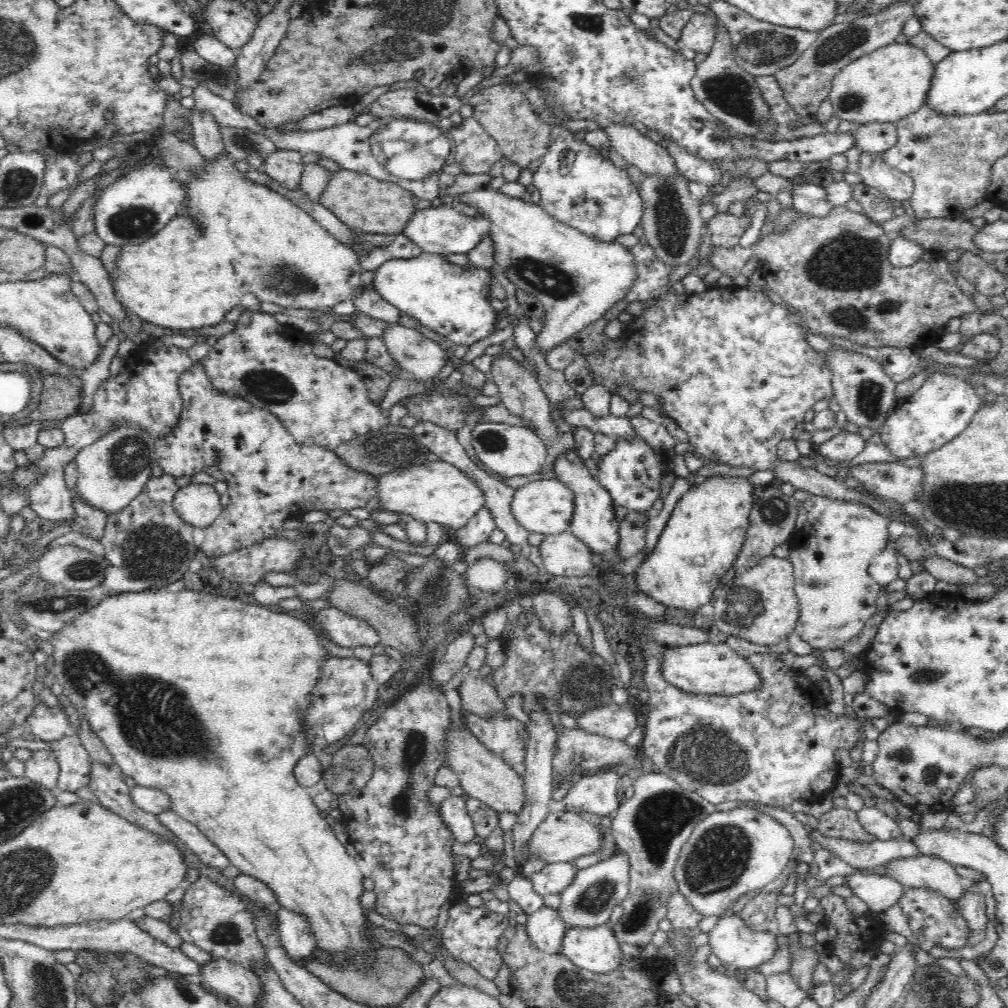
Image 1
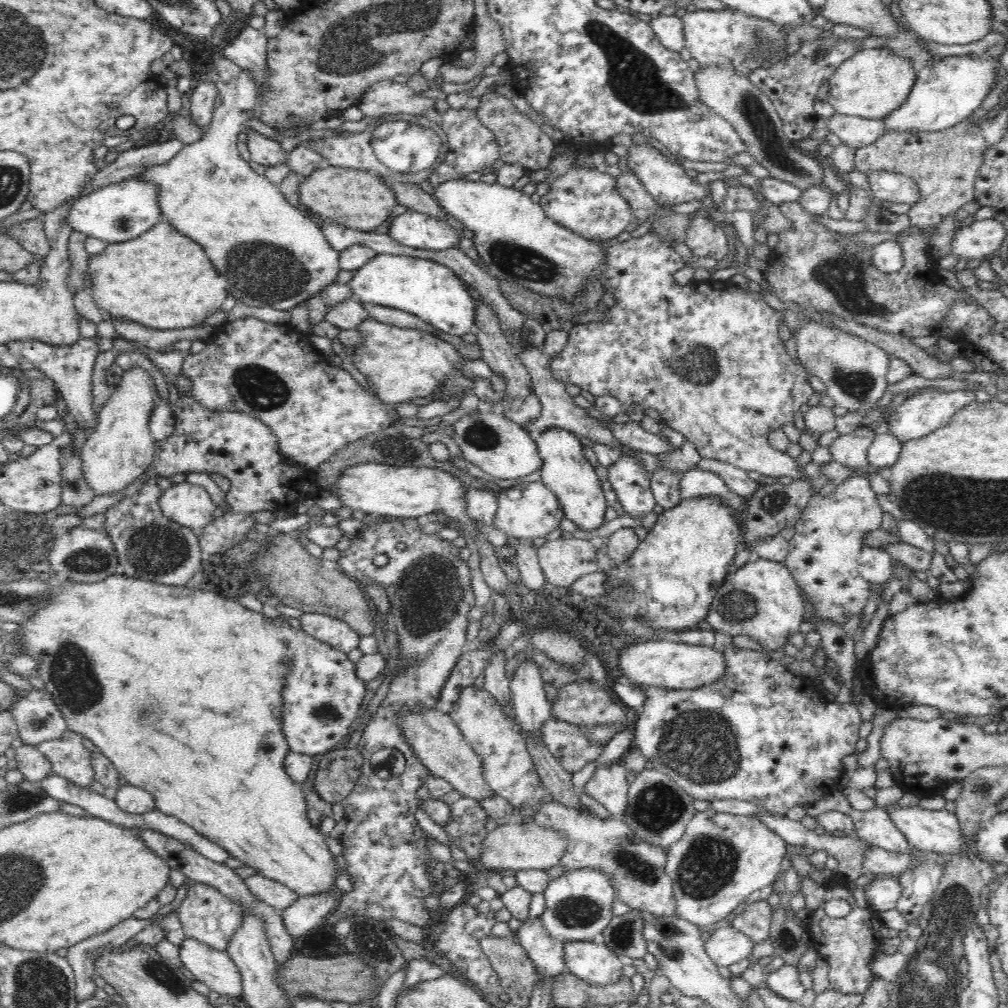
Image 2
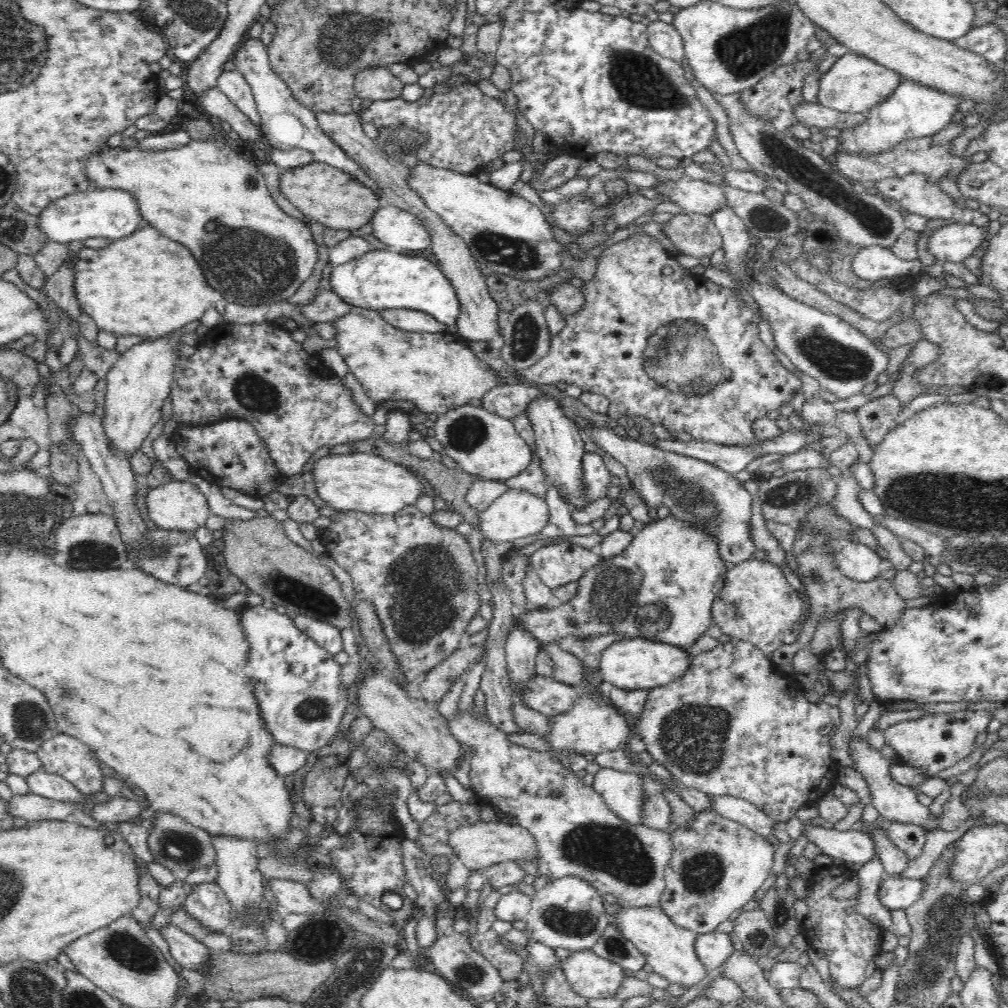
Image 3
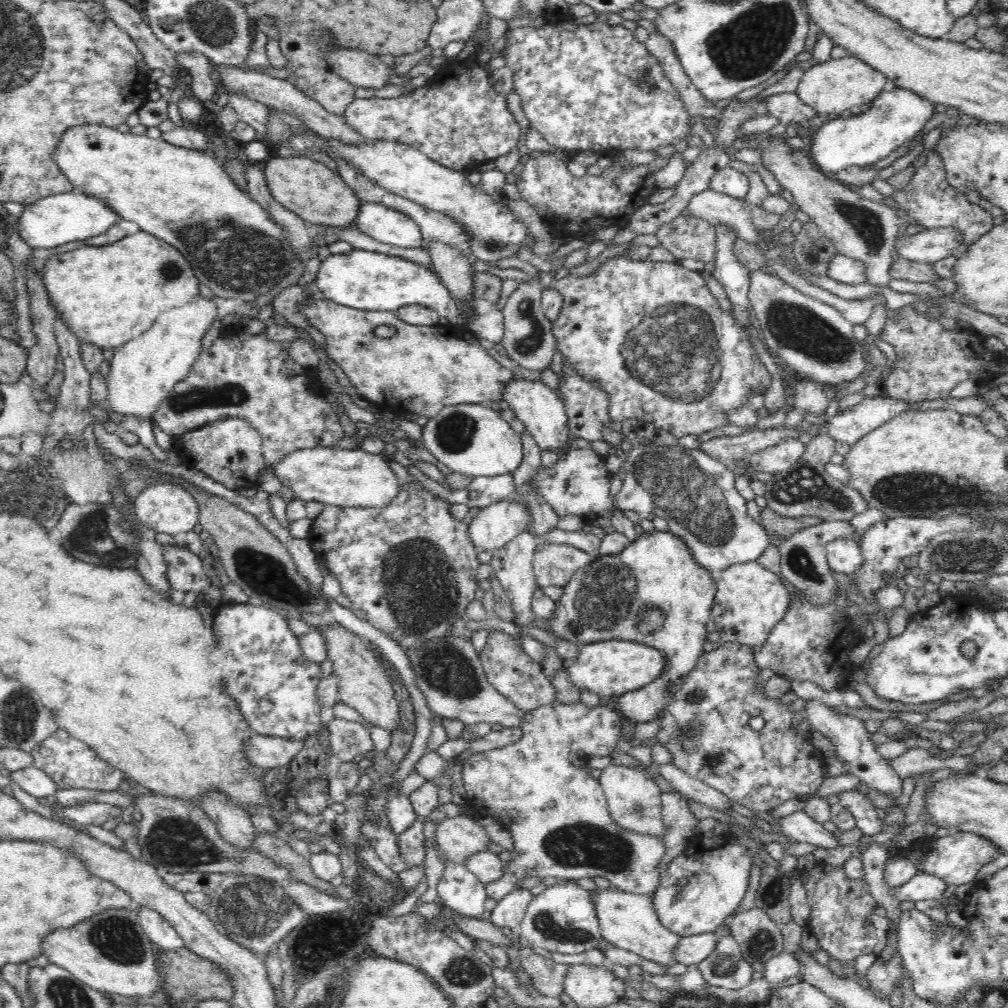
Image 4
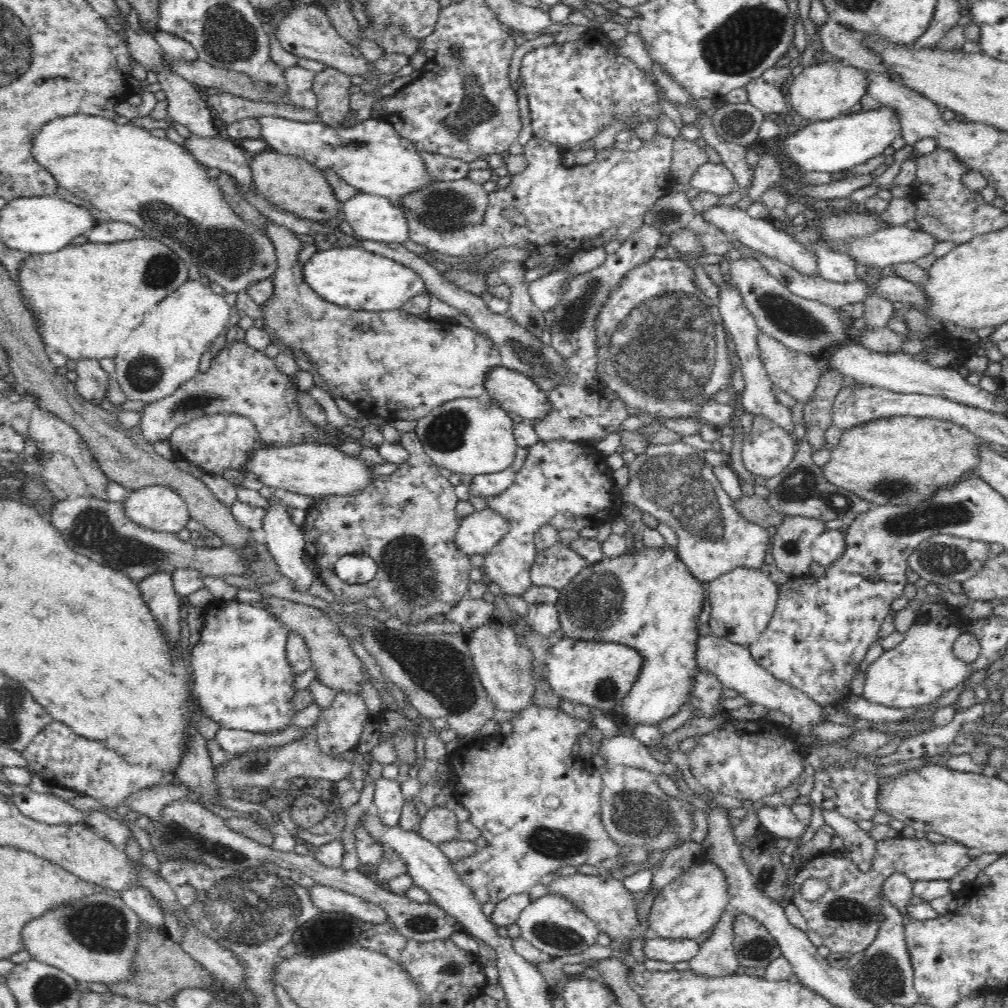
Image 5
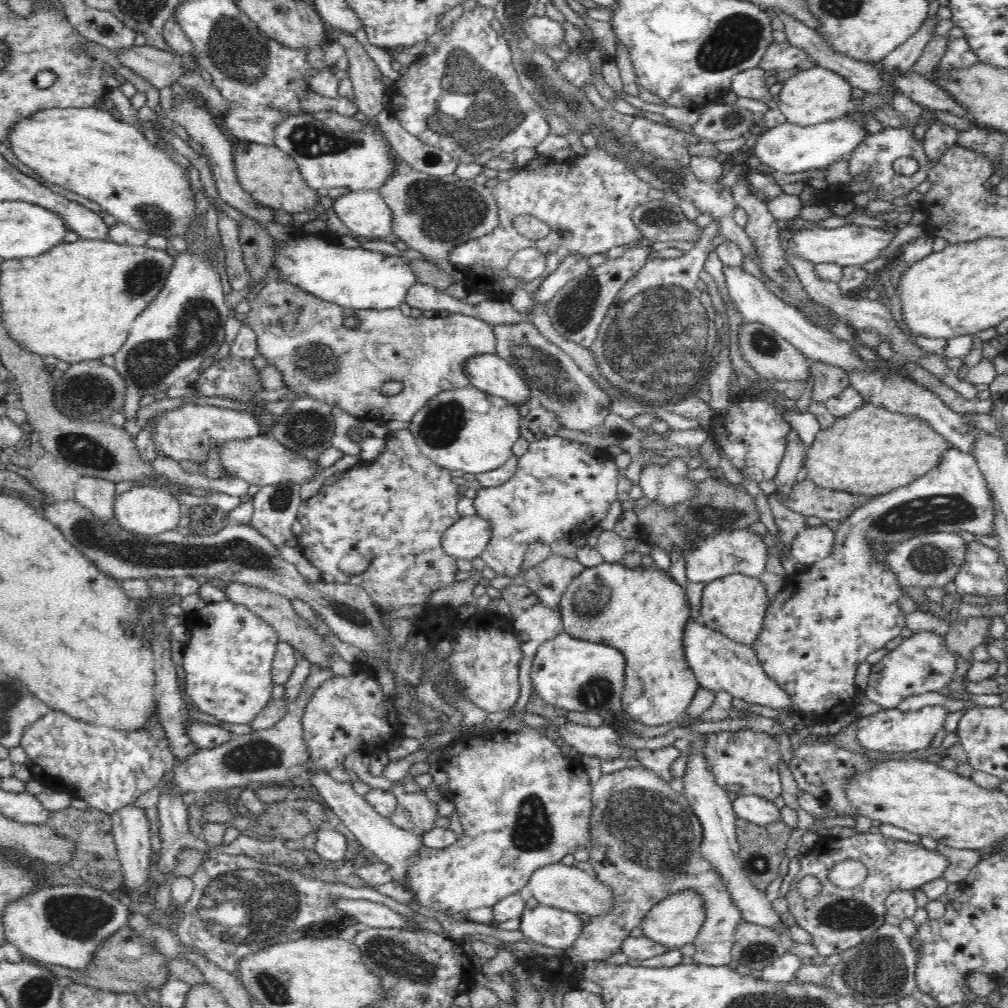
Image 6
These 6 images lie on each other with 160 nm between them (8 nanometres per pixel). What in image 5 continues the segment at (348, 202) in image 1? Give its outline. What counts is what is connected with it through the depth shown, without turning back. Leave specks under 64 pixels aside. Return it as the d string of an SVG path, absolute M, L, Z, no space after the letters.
M266 149L253 155L250 169L252 169L252 179L254 179L256 191L272 205L312 221L329 223L338 219L339 201L334 195L333 189L328 184L324 172L320 171L317 166L311 165L307 160Z

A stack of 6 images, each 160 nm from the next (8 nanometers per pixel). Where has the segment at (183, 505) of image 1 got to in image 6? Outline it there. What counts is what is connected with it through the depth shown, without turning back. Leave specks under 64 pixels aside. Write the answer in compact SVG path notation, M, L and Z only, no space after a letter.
M136 486L115 498L113 513L117 523L132 534L156 536L161 532L177 528L180 520L180 504L174 494L156 487Z

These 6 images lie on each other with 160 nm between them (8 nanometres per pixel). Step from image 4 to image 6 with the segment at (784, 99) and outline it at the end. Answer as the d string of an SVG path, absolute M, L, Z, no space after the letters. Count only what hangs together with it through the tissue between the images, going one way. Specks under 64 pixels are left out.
M754 67L753 69L743 70L731 78L731 90L737 96L752 98L752 100L762 100L767 104L770 98L770 86L766 85L764 69Z

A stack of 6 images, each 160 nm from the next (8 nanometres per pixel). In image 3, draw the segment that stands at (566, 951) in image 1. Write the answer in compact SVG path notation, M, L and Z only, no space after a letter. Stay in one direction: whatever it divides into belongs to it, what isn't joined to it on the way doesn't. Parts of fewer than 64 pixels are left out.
M591 949L571 952L567 959L560 962L562 970L572 987L572 990L584 998L612 998L618 992L620 985L624 982L626 971L622 966L600 958Z

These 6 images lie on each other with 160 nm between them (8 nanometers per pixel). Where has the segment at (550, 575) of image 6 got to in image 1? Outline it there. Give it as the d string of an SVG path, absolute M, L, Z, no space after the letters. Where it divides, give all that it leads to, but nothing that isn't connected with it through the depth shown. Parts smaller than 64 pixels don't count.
M570 530L546 535L539 545L544 568L552 577L578 577L596 573L593 552Z

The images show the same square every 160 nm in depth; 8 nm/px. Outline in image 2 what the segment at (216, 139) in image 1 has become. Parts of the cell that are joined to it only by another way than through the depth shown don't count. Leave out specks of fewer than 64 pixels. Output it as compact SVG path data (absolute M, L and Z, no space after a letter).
M200 80L198 86L193 87L190 91L190 112L191 118L202 129L202 134L208 128L214 112L214 102L218 94L217 83Z

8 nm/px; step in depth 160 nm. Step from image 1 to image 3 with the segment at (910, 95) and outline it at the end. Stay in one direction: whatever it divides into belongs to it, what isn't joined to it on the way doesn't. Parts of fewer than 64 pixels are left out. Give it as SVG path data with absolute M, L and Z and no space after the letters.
M848 52L841 56L819 78L817 103L840 112L863 112L866 114L873 106L882 103L901 83L901 76L861 54Z

